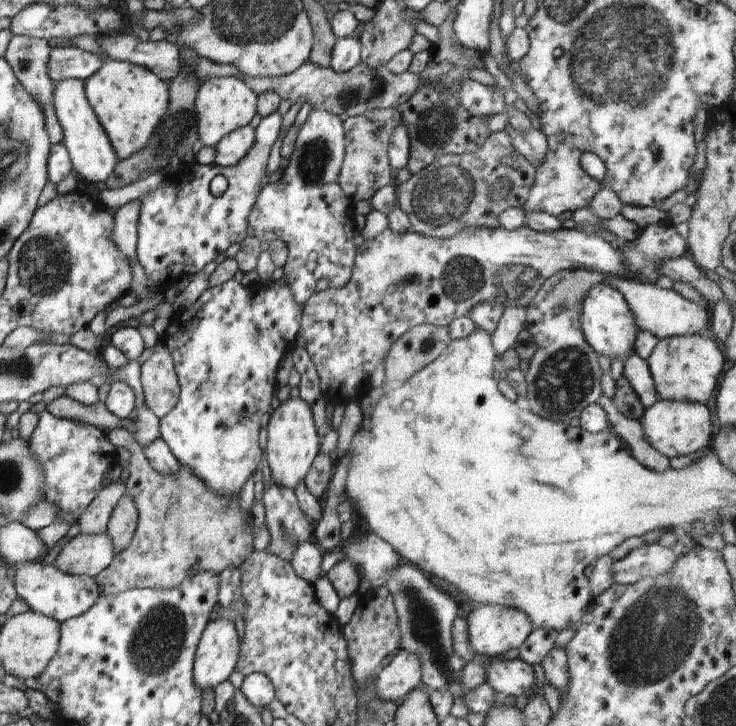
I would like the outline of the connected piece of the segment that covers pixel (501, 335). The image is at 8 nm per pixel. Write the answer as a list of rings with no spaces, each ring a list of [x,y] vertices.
[[[512,307],[503,310],[497,329],[491,334],[492,346],[498,356],[503,355],[512,347],[518,333],[526,328],[526,307]]]

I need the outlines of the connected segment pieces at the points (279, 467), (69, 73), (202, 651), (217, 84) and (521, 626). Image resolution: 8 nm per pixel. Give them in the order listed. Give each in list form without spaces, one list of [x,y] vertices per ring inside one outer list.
[[[289,397],[274,406],[273,412],[267,415],[265,425],[268,432],[266,458],[269,462],[271,478],[281,487],[293,490],[299,482],[305,480],[312,461],[321,451],[321,439],[315,427],[312,409],[302,398]]]
[[[51,47],[48,57],[48,76],[54,83],[64,79],[87,80],[104,62],[101,56],[83,51],[79,47]]]
[[[222,616],[211,620],[200,637],[193,662],[193,679],[202,691],[214,690],[235,670],[240,639],[234,622]]]
[[[210,77],[197,90],[194,110],[199,139],[204,146],[215,148],[216,143],[227,134],[249,124],[257,113],[257,94],[236,77]]]
[[[479,605],[467,618],[473,652],[496,655],[519,646],[534,630],[525,612],[516,607]]]

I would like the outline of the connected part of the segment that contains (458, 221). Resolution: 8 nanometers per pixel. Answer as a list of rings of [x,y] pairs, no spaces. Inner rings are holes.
[[[504,131],[490,133],[483,145],[476,151],[464,153],[457,157],[439,156],[418,174],[413,174],[405,182],[397,183],[396,197],[400,209],[409,218],[408,231],[431,237],[451,237],[462,229],[491,226],[495,229],[496,222],[503,210],[510,207],[522,207],[527,201],[530,187],[534,184],[536,167],[532,168],[528,159],[519,157],[512,146],[511,138]],[[515,156],[515,167],[504,166],[503,157]]]

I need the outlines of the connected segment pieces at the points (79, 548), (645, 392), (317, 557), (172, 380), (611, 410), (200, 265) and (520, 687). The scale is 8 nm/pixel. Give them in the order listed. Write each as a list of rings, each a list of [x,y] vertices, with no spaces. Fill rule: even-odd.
[[[79,533],[68,541],[53,565],[69,575],[88,575],[93,579],[113,559],[115,552],[109,535]]]
[[[635,350],[623,362],[623,375],[632,385],[645,410],[660,400],[648,363]]]
[[[313,540],[303,543],[296,543],[289,560],[296,576],[315,583],[320,574],[320,563],[322,562],[323,552],[317,547]]]
[[[164,342],[154,346],[154,353],[141,365],[141,382],[145,404],[161,419],[179,399],[177,372]]]
[[[604,393],[597,403],[606,412],[614,433],[628,447],[630,454],[643,466],[658,472],[664,472],[670,467],[667,456],[658,452],[647,439],[642,423],[639,419],[624,416]]]
[[[278,111],[264,117],[254,129],[252,150],[234,166],[182,163],[171,179],[138,198],[141,208],[137,218],[136,258],[157,292],[163,293],[183,277],[202,271],[219,252],[226,252],[231,244],[240,244],[247,237],[248,215],[262,190],[270,149],[281,124]],[[217,174],[228,180],[228,188],[220,196],[210,193],[210,181]]]
[[[522,659],[492,660],[485,664],[485,681],[500,697],[530,694],[534,685],[531,664]]]

